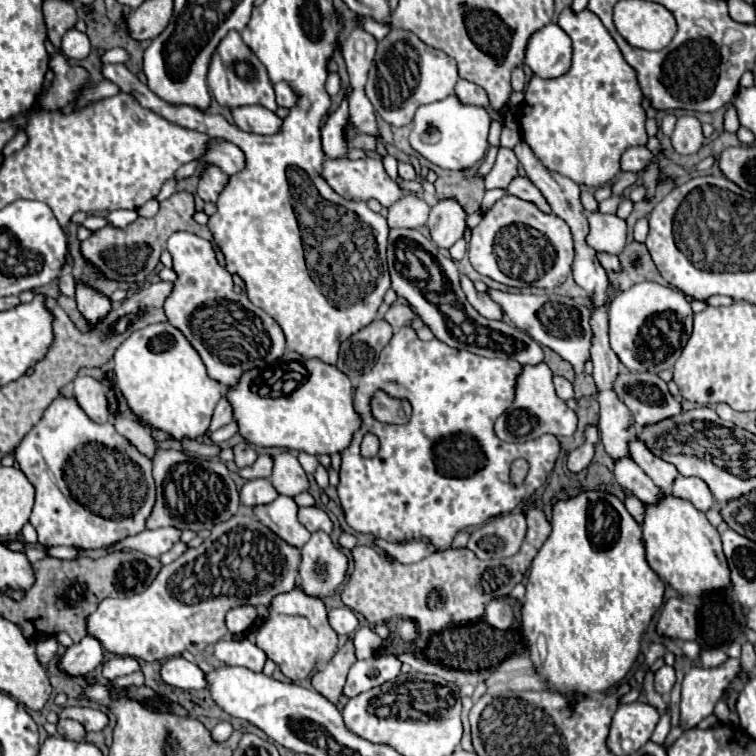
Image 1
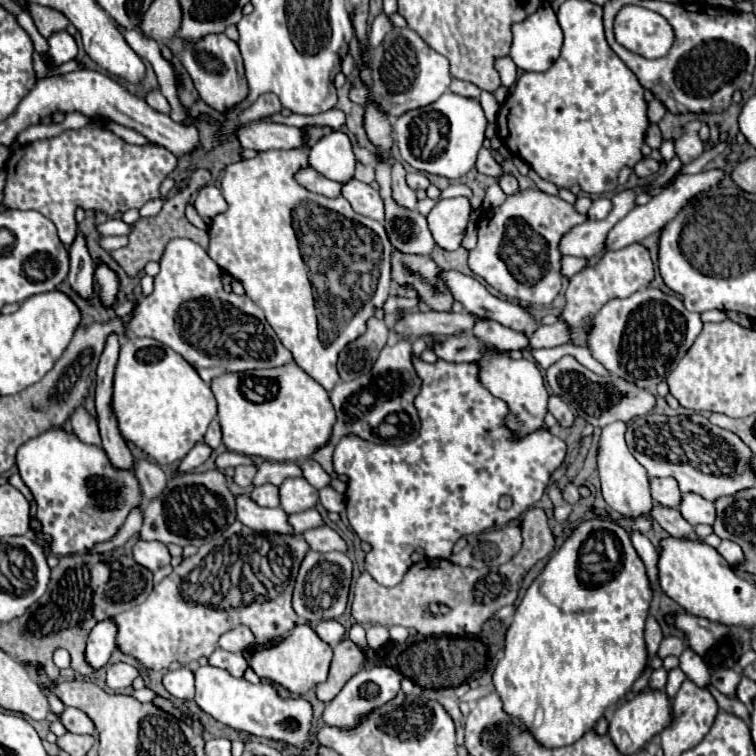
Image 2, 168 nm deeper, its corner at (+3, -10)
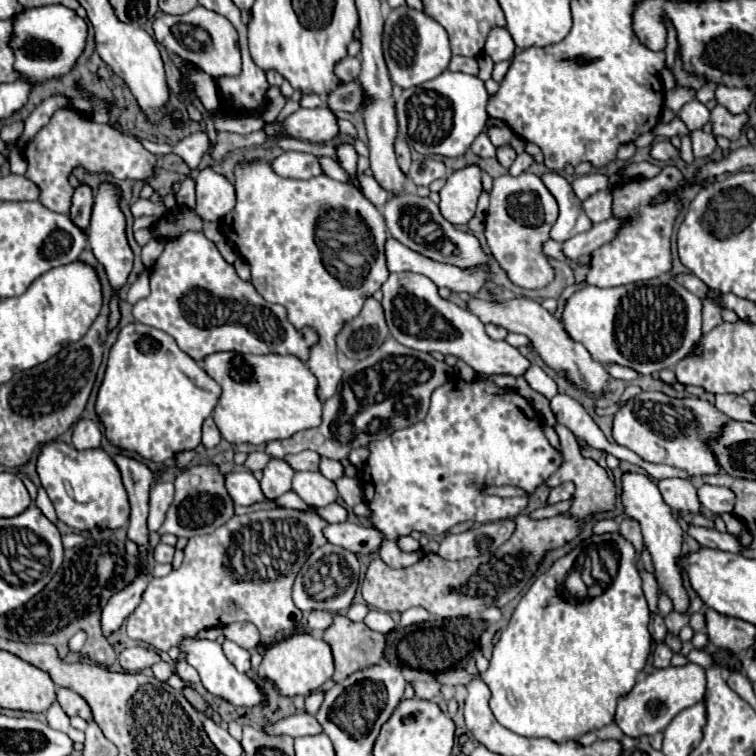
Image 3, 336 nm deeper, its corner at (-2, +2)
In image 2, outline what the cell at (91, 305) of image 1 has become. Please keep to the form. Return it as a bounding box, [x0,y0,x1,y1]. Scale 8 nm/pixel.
[69,232,93,298]

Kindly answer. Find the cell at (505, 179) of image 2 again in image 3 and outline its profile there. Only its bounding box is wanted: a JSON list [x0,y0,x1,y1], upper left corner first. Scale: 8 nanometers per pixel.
[496,144,516,168]

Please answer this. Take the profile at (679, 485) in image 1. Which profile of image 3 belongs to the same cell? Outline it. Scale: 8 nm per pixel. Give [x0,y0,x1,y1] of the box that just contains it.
[698,484,734,514]

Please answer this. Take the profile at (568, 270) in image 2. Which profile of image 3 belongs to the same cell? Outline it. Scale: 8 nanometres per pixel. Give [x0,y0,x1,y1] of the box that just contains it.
[544,240,566,260]

